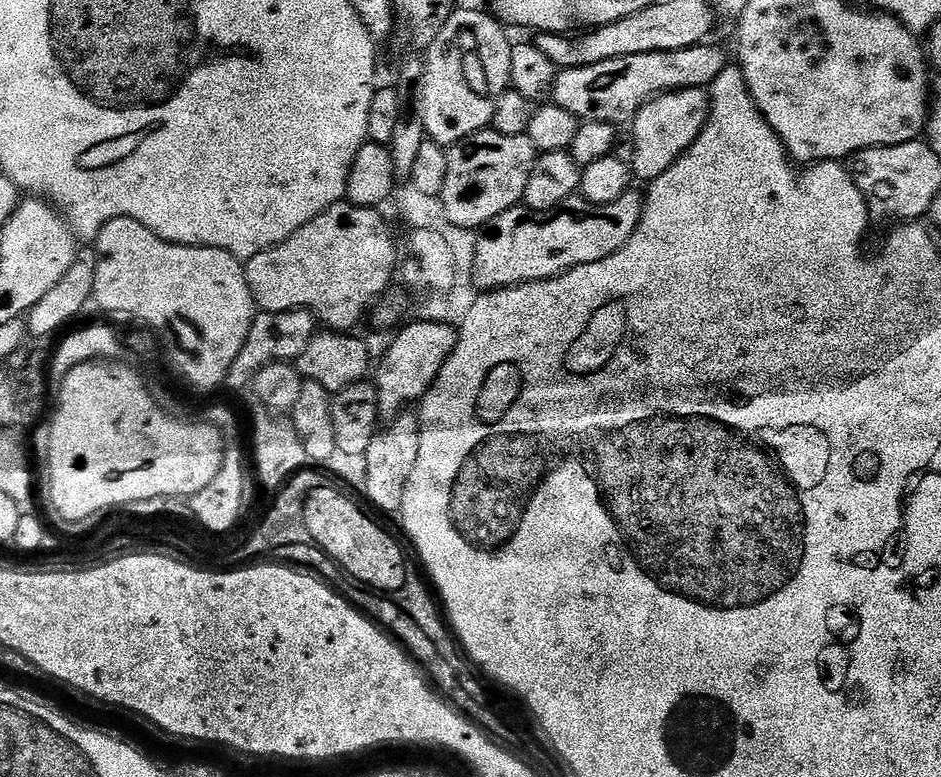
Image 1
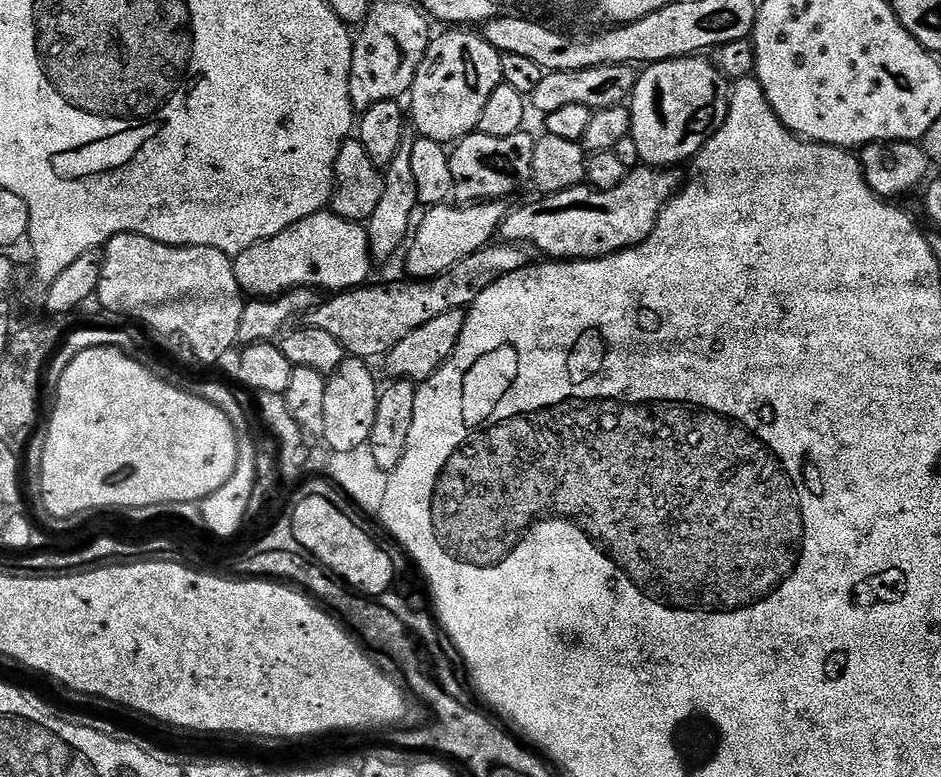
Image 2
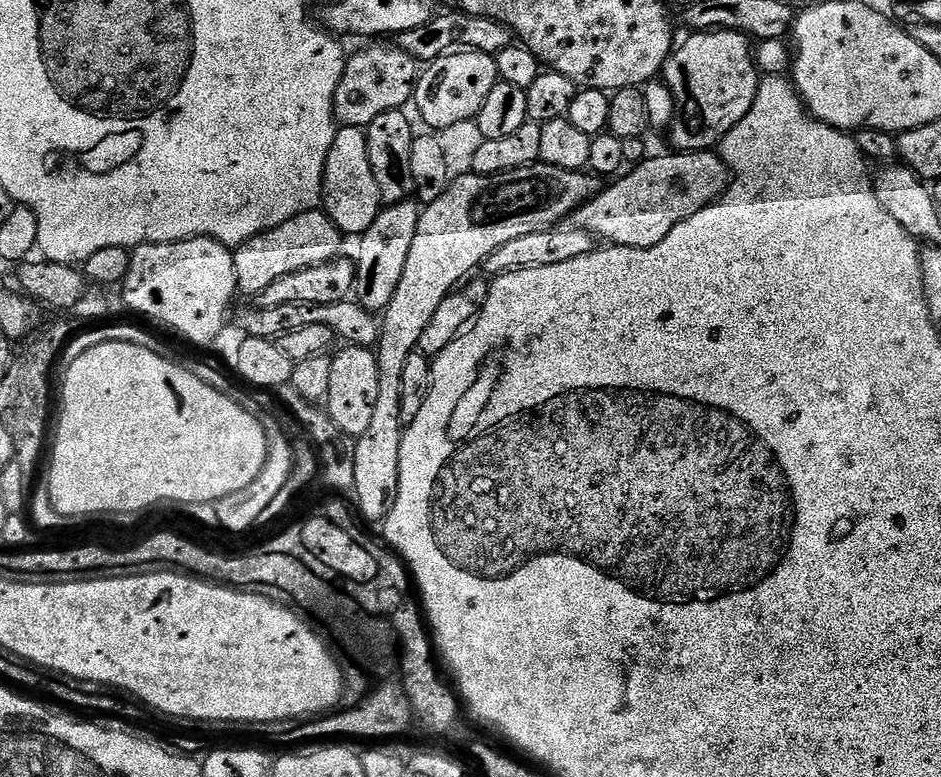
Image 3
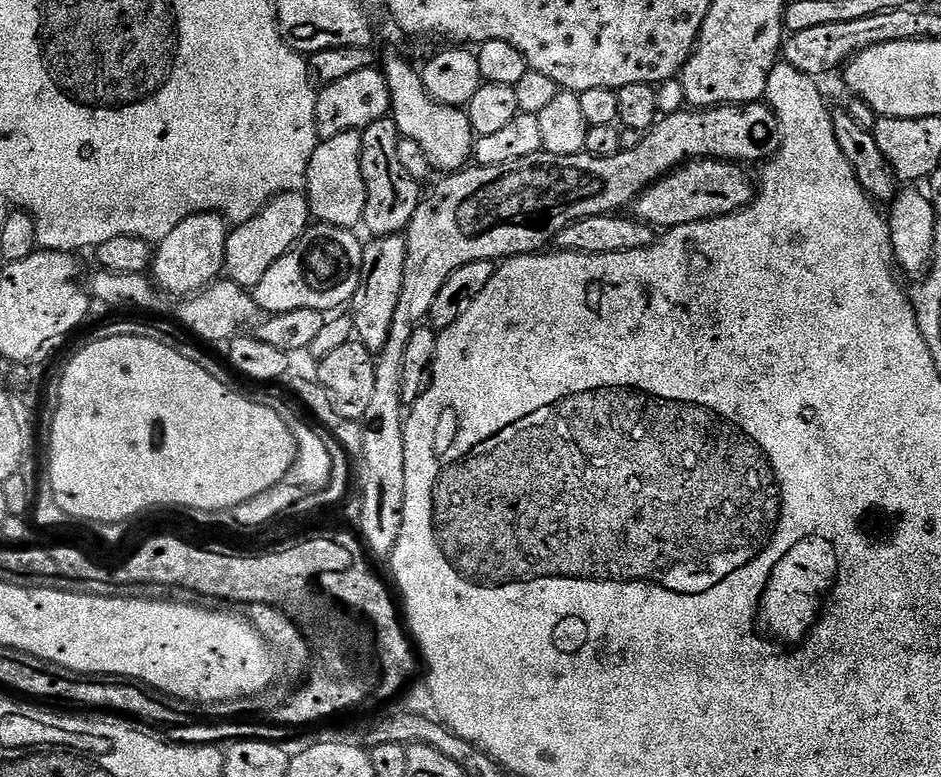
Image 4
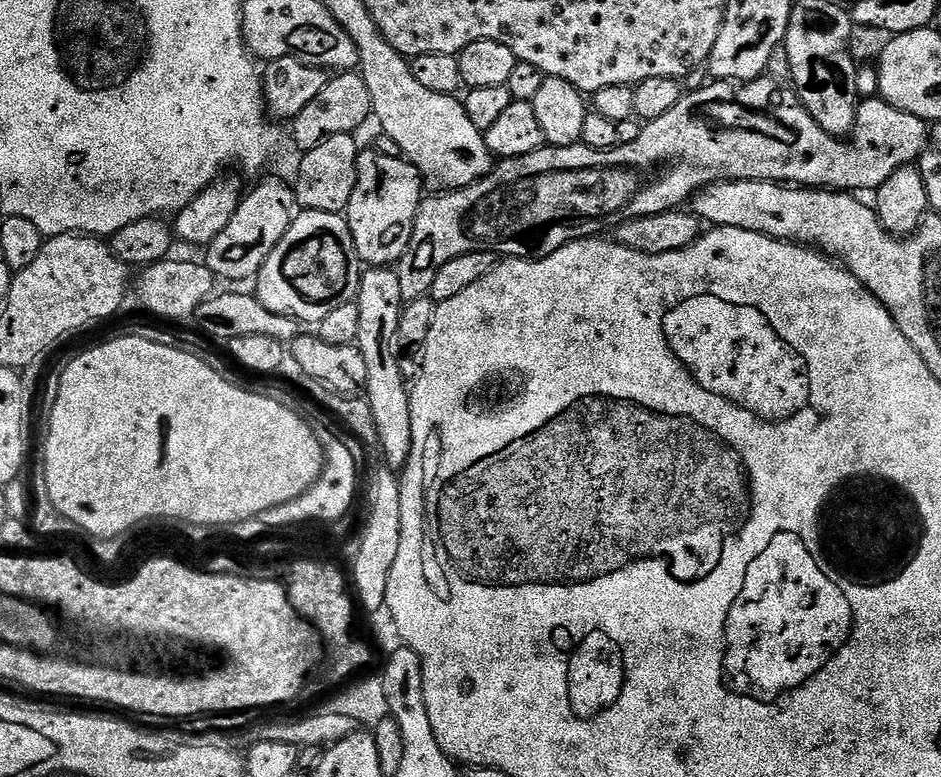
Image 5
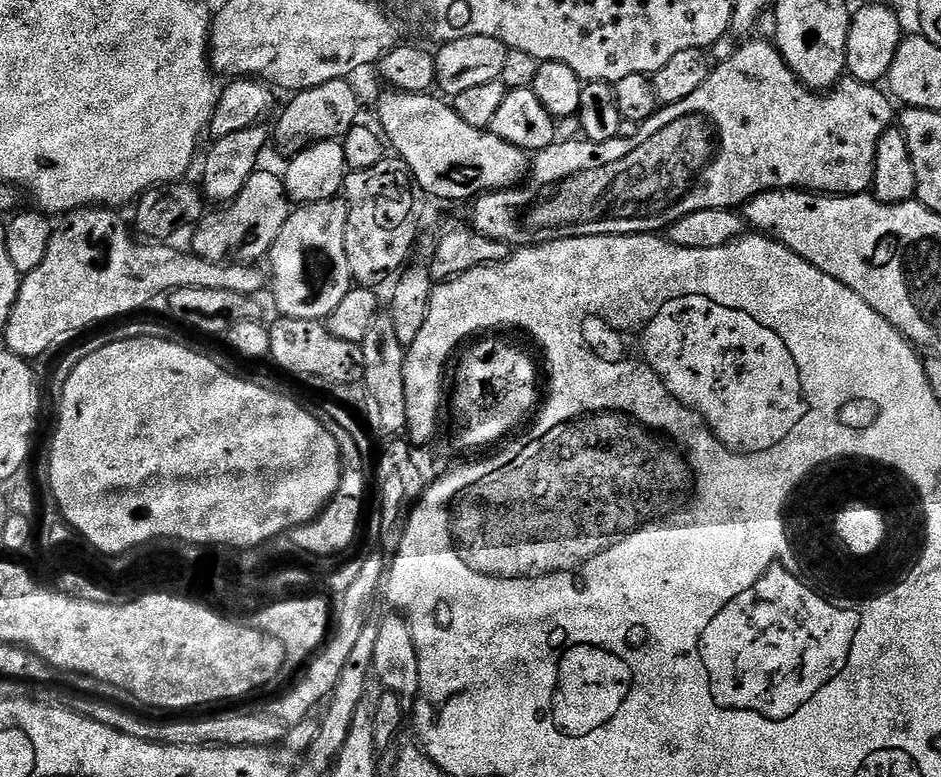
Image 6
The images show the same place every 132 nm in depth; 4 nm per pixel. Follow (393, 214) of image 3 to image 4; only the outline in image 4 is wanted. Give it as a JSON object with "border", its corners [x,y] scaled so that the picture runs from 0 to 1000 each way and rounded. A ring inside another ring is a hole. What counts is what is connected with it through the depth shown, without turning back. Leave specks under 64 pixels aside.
{"border":[[[428,302],[402,304],[387,314],[385,347],[380,373],[372,393],[377,436],[384,438],[396,456],[403,456],[414,432],[414,414],[419,414],[419,394],[427,380],[427,358],[431,353],[433,308]]]}

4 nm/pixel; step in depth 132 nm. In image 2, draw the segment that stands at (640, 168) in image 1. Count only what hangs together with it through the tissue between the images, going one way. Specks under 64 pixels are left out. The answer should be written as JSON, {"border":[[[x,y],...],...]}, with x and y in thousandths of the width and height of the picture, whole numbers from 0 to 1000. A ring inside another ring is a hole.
{"border":[[[747,71],[726,72],[688,84],[677,97],[676,109],[670,120],[672,147],[672,181],[681,207],[689,214],[718,214],[722,206],[734,207],[741,196],[748,192],[748,184],[772,157],[776,127],[776,104],[760,81],[747,77]]]}

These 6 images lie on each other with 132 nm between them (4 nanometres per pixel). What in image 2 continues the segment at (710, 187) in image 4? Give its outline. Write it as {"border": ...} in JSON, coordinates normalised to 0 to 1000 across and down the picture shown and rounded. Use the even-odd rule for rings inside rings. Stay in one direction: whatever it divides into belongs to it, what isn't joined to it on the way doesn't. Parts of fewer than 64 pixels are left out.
{"border":[[[677,214],[668,220],[661,239],[652,239],[652,245],[637,247],[634,242],[617,239],[579,251],[575,263],[545,266],[531,287],[530,308],[545,317],[560,317],[565,322],[571,319],[578,328],[575,331],[586,332],[591,337],[633,335],[637,329],[651,329],[652,326],[662,324],[665,319],[675,319],[697,295],[702,270],[724,241],[725,232],[714,221],[717,220],[706,214]]]}

